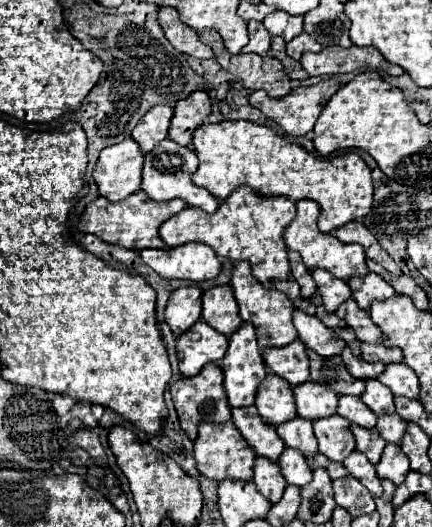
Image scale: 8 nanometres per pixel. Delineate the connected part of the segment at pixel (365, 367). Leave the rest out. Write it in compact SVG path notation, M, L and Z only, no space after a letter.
M346 348L346 350L342 352L342 358L344 358L344 362L346 362L348 372L350 372L354 378L360 378L360 380L370 380L370 378L378 378L378 376L384 372L384 368L386 368L386 366L384 366L382 362L370 364L370 362L360 360L360 358L356 358L356 356L348 358L348 350L350 350L350 348Z

